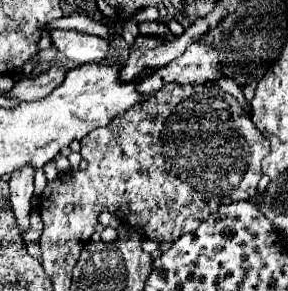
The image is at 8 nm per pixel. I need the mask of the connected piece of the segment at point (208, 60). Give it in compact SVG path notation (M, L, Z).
M193 43L181 57L177 57L177 61L171 61L169 65L145 77L145 81L137 85L137 91L141 93L141 97L147 99L167 83L197 85L197 83L215 81L221 77L217 55L219 55L217 49L211 49L205 43Z

